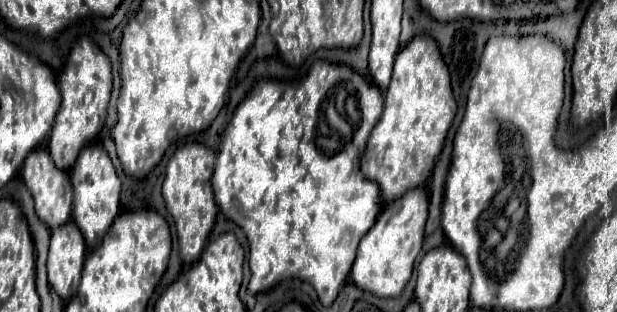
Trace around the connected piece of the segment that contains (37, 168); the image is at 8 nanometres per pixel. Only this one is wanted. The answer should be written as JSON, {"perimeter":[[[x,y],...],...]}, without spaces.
{"perimeter":[[[36,149],[28,155],[28,161],[24,161],[22,177],[24,177],[24,183],[26,183],[28,191],[34,197],[36,215],[50,229],[56,229],[56,227],[70,221],[70,215],[72,215],[72,183],[70,183],[70,177],[66,173],[60,173],[56,169],[56,165],[52,165],[52,157],[46,149]]]}

